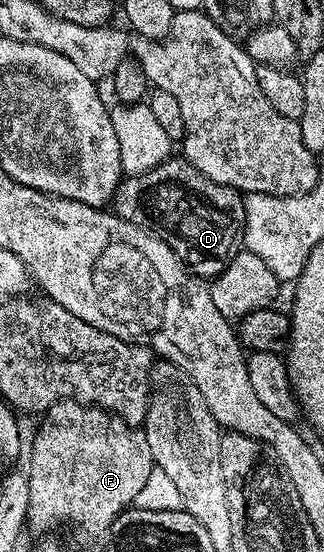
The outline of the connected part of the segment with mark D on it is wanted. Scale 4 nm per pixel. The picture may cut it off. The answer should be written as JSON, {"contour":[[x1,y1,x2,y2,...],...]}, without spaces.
{"contour":[[169,157,148,172,128,175,116,188,114,214,152,232,161,241,168,243,185,267,205,281,211,281,220,275,224,264,242,247,244,201,241,192,235,187,210,181,210,177,206,177,190,160,183,157]]}

